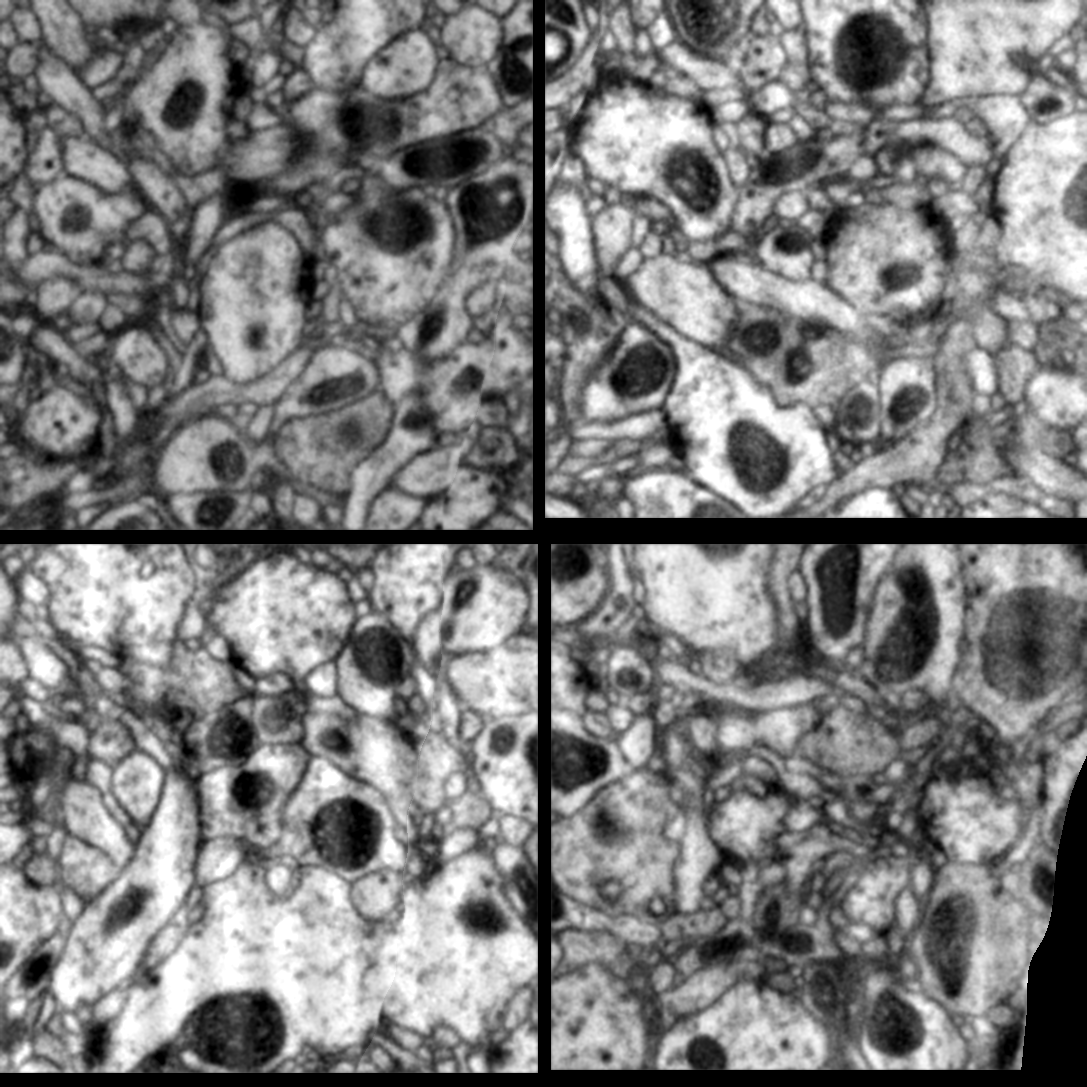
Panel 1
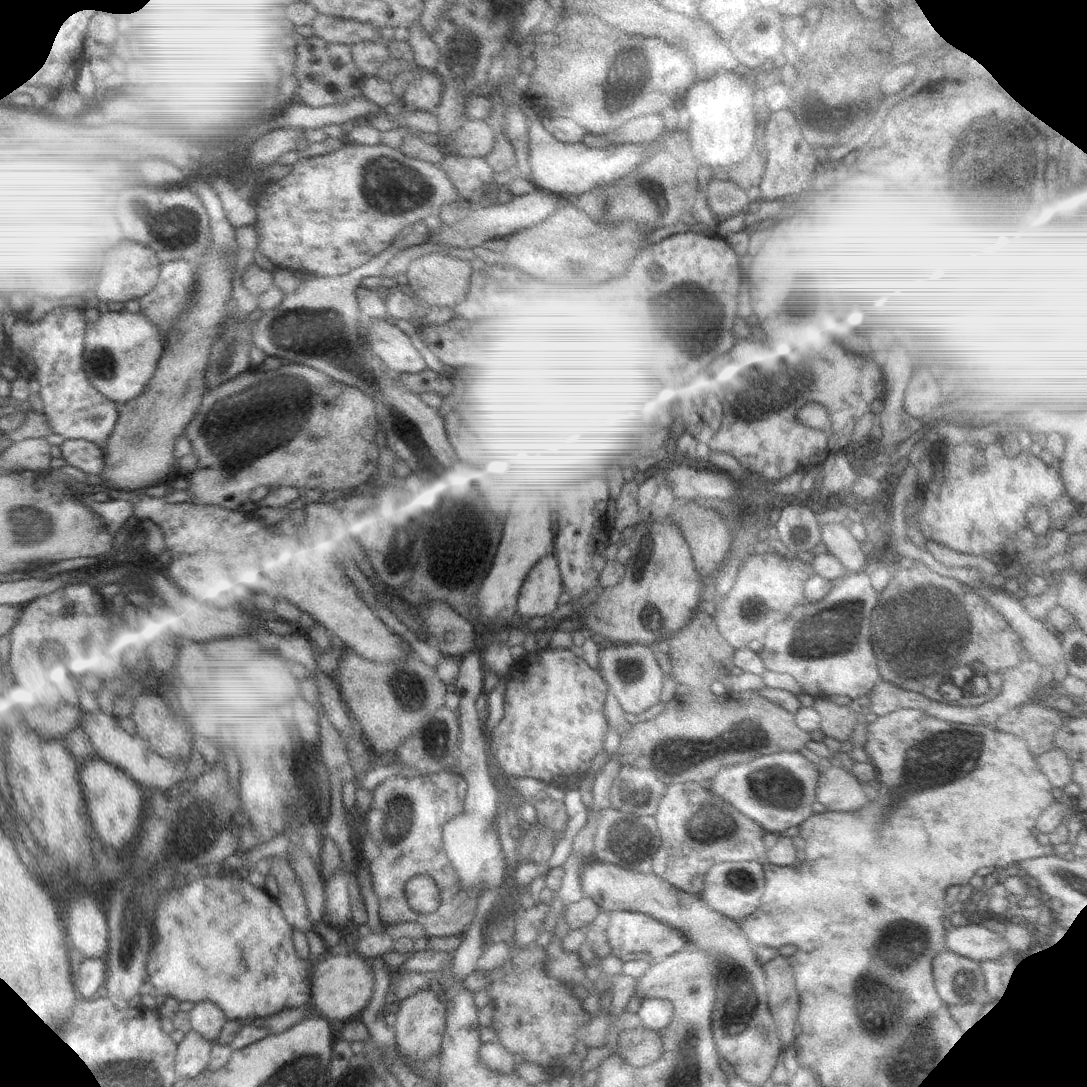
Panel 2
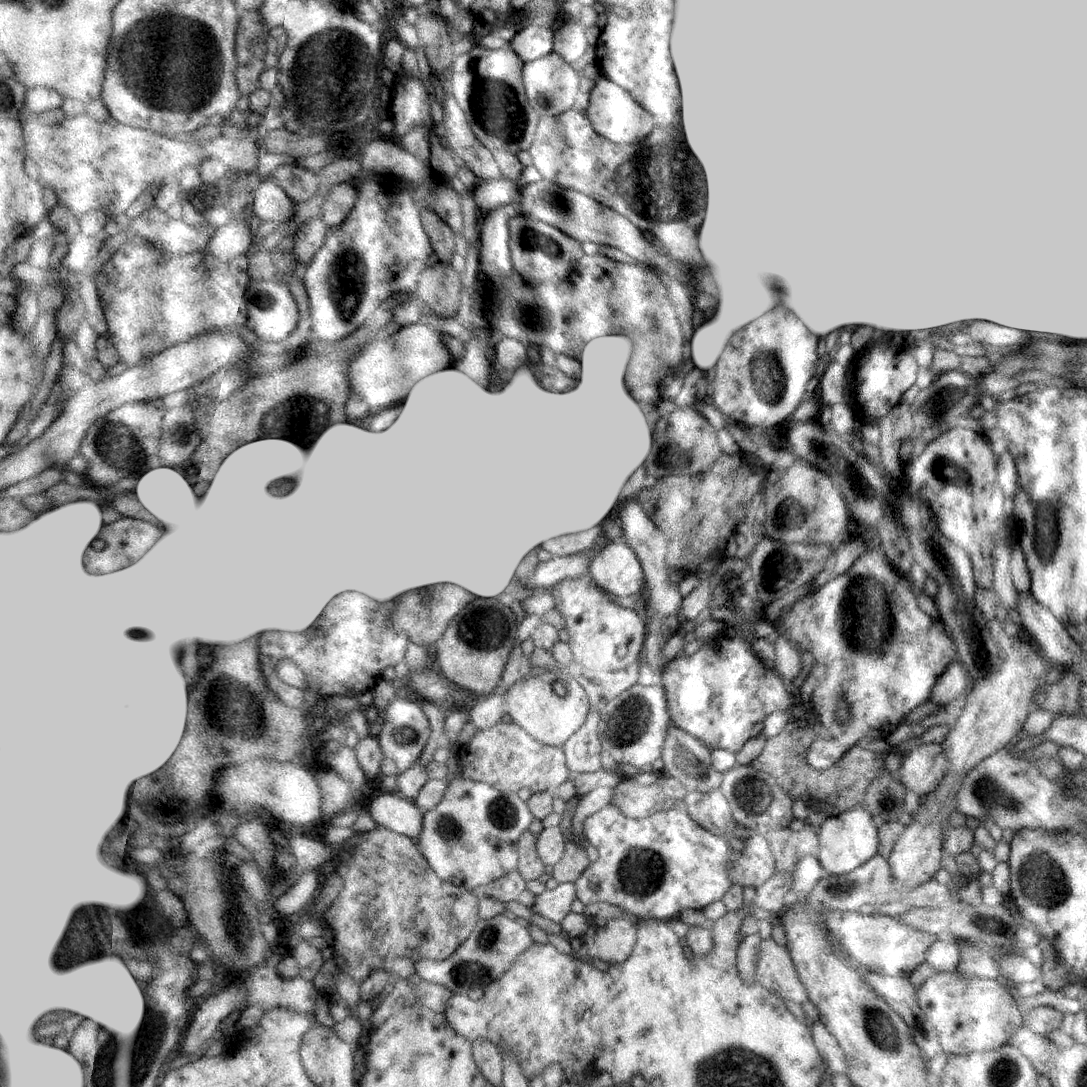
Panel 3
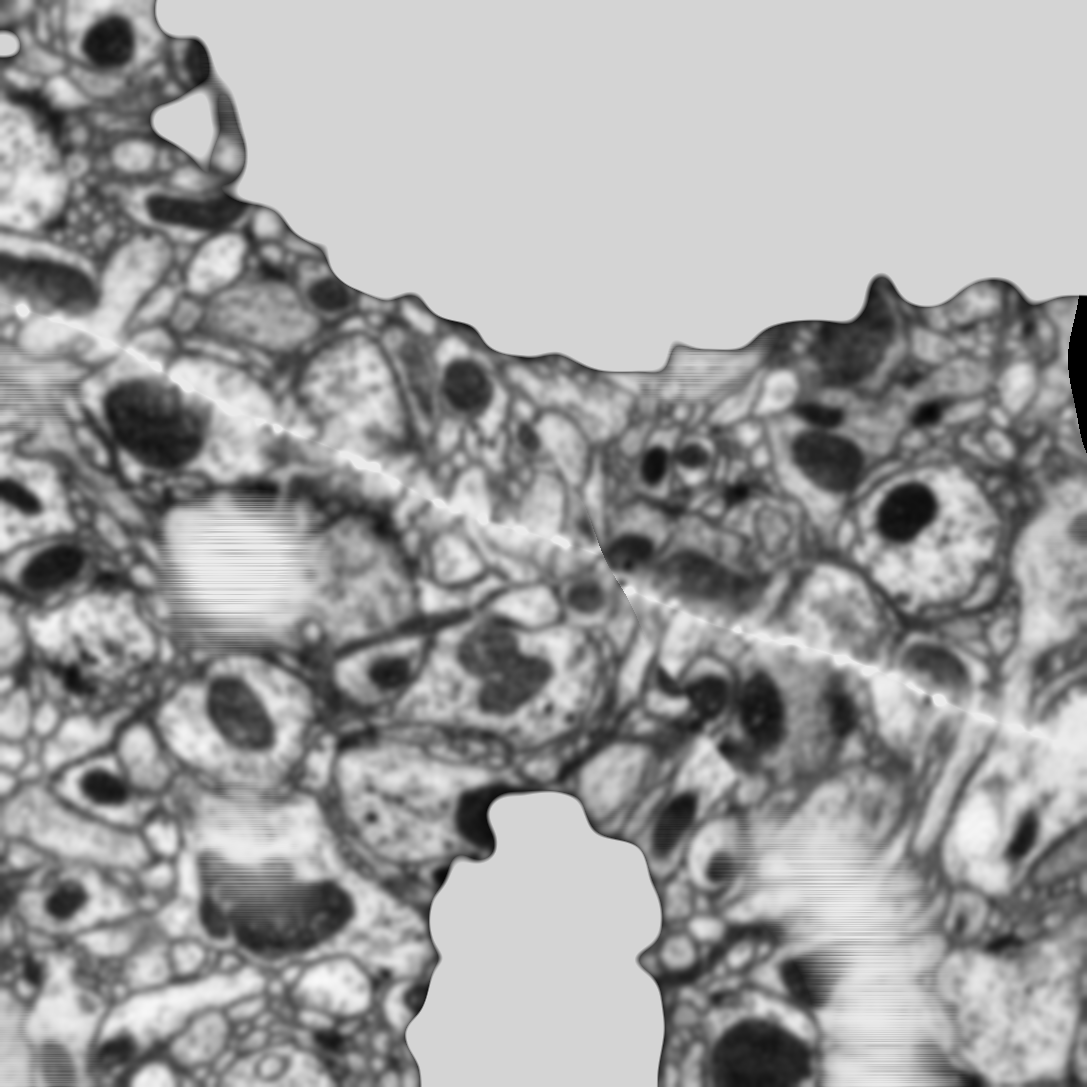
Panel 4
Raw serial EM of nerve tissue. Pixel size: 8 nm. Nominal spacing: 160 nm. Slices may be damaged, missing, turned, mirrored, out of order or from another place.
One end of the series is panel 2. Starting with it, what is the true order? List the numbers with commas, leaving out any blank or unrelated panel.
2, 1, 3, 4

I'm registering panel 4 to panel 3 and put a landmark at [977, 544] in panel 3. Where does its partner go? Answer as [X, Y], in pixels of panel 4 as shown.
[23, 454]

